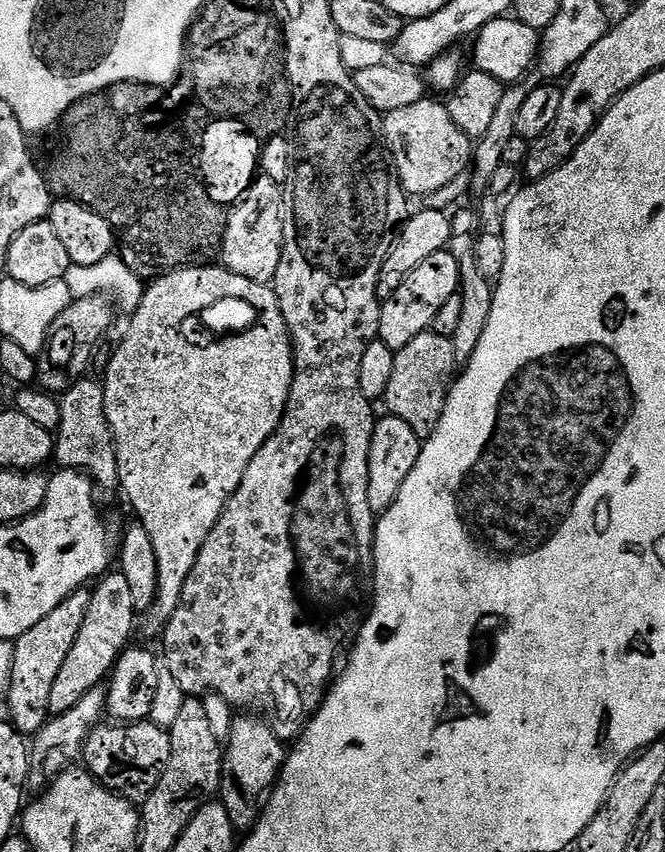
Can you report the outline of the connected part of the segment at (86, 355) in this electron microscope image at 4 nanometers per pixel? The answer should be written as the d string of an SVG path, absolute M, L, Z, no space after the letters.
M101 294L73 300L71 304L66 306L66 310L62 310L62 314L58 314L58 318L52 324L52 331L48 333L47 345L44 351L39 353L36 362L36 378L43 391L63 394L66 390L70 390L70 386L74 386L79 380L85 379L87 372L84 371L91 366L92 355L95 354L96 347L103 342L104 335L112 328L112 308L114 312L113 301L107 295Z

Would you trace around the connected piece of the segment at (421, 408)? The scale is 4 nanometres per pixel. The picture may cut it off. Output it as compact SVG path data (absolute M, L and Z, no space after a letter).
M429 330L418 334L409 345L395 349L395 353L394 371L390 386L386 386L383 407L388 407L385 409L391 415L402 418L402 422L406 422L406 426L413 428L420 437L430 437L442 418L442 410L446 410L448 392L458 375L452 337Z

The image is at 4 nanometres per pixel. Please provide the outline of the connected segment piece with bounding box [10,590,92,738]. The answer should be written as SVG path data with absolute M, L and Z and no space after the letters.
M91 591L76 592L58 610L50 610L38 626L30 626L26 634L22 634L14 642L13 677L10 685L10 716L11 725L25 737L35 737L37 732L44 729L50 719L50 694L74 642L78 632L86 622L86 612L90 606Z

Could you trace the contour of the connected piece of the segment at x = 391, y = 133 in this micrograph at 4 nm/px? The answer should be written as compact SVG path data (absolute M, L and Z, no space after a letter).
M431 98L414 102L402 110L394 110L383 117L383 137L390 159L400 175L400 185L412 198L429 196L434 190L454 182L454 178L469 171L474 155L473 137L467 136L454 124L447 107Z

